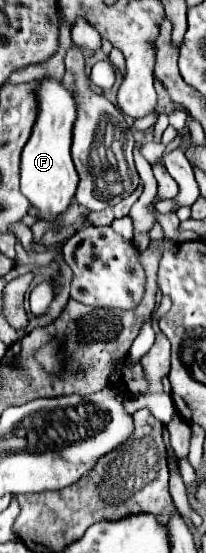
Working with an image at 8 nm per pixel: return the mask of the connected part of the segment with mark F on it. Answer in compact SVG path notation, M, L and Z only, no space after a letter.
M40 80L36 96L38 96L38 120L22 152L20 190L36 208L40 220L54 222L62 212L68 210L80 180L70 156L76 104L74 104L72 92L66 90L58 80Z

